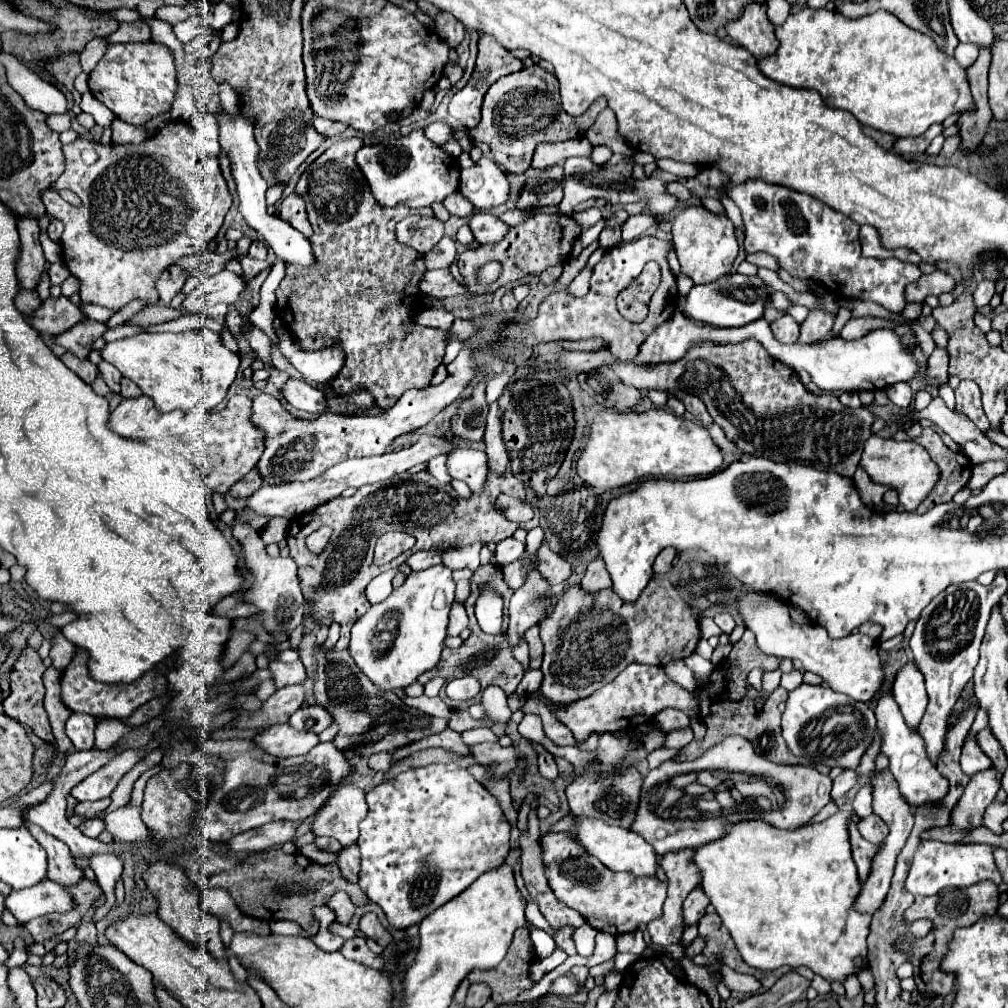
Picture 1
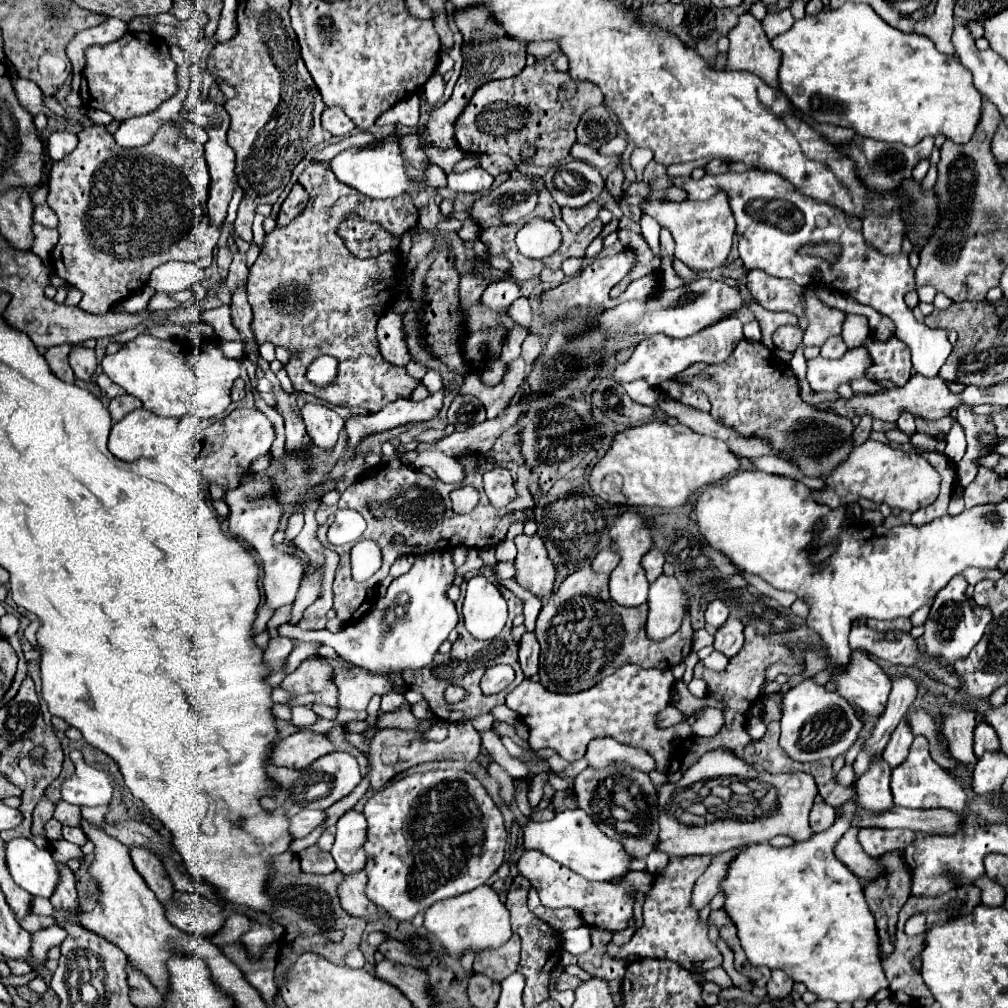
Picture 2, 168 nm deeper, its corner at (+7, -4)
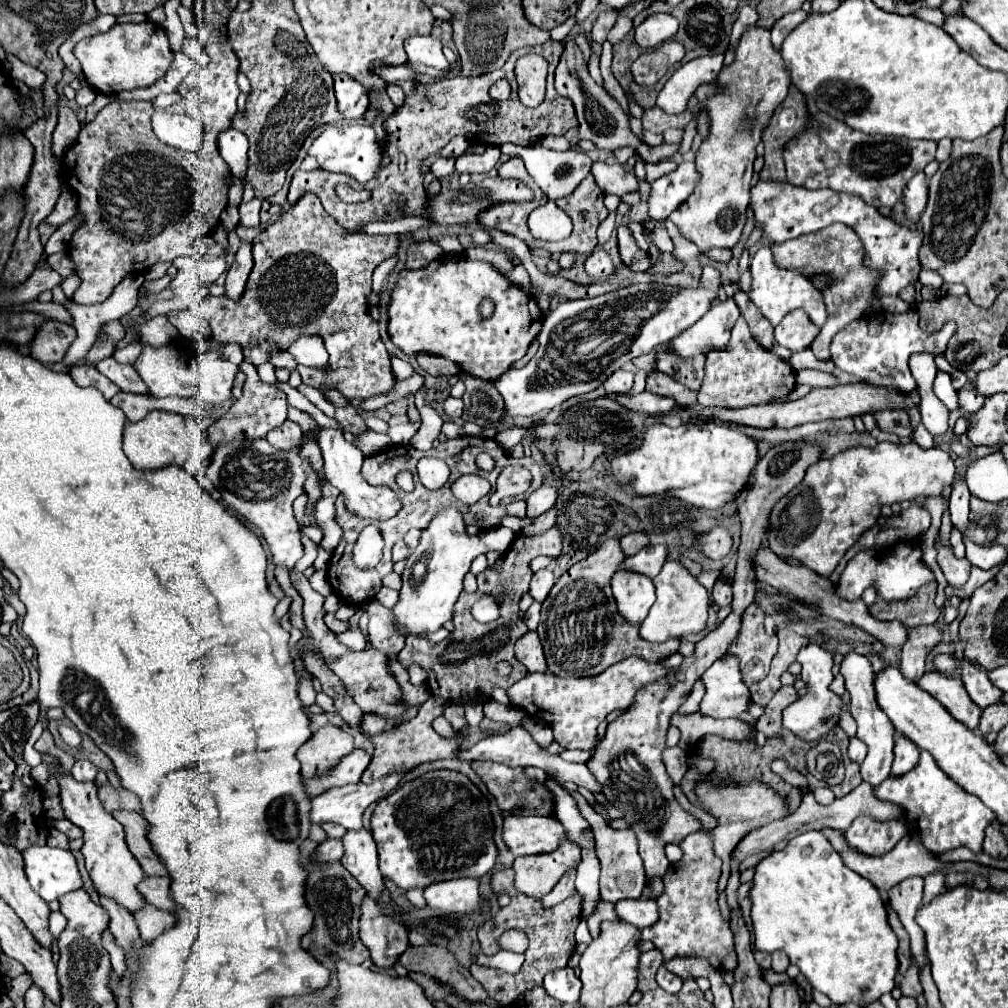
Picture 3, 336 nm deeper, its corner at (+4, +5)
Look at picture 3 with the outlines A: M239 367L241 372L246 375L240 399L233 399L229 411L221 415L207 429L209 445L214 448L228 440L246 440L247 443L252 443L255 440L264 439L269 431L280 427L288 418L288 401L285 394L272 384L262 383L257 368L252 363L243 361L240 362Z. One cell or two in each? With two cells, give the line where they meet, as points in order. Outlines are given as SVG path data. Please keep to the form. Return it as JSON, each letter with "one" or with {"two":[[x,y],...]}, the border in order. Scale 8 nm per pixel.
{"A":"one"}

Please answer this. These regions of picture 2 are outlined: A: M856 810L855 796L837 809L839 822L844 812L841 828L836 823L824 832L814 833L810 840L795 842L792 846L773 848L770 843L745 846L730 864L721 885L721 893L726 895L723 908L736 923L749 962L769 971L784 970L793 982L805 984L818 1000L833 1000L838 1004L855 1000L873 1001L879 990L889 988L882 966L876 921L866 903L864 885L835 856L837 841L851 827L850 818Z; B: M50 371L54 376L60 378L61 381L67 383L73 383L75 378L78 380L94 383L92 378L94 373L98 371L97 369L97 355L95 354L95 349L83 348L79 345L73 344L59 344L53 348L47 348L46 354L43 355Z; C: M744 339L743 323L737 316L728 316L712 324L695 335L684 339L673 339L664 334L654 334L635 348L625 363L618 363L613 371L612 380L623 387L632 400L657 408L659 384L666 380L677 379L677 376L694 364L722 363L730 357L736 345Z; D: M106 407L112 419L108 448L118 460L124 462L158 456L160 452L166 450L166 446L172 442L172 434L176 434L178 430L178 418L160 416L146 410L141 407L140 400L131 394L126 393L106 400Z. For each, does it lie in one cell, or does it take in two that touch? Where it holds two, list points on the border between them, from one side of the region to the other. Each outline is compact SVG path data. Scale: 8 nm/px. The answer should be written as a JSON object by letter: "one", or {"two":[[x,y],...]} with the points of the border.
{"A":"one","B":{"two":[[75,345],[68,355],[68,362],[75,377]]},"C":{"two":[[620,384],[636,380],[657,388]]},"D":{"two":[[141,407],[130,411],[124,417],[112,423]]}}

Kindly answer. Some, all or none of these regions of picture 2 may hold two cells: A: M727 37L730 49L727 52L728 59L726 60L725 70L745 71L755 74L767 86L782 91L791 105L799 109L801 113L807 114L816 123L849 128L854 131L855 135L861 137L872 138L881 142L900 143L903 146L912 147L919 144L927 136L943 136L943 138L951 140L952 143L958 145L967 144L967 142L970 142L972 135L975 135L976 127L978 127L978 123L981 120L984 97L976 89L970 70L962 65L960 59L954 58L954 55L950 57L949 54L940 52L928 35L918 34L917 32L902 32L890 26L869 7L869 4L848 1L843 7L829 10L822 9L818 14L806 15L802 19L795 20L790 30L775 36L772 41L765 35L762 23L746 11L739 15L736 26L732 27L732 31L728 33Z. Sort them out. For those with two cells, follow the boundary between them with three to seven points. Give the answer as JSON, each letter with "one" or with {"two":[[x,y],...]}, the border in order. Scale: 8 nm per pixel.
{"A":{"two":[[771,41],[771,45],[781,55],[778,69],[778,85],[781,90]]}}

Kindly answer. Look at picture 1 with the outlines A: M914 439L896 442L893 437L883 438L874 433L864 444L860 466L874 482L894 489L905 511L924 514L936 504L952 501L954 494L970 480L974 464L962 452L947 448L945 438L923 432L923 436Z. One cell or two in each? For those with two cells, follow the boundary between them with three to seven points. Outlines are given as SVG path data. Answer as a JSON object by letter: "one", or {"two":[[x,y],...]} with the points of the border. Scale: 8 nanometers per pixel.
{"A":{"two":[[913,441],[924,447],[938,469],[937,481],[930,492],[915,508],[916,510]]}}

